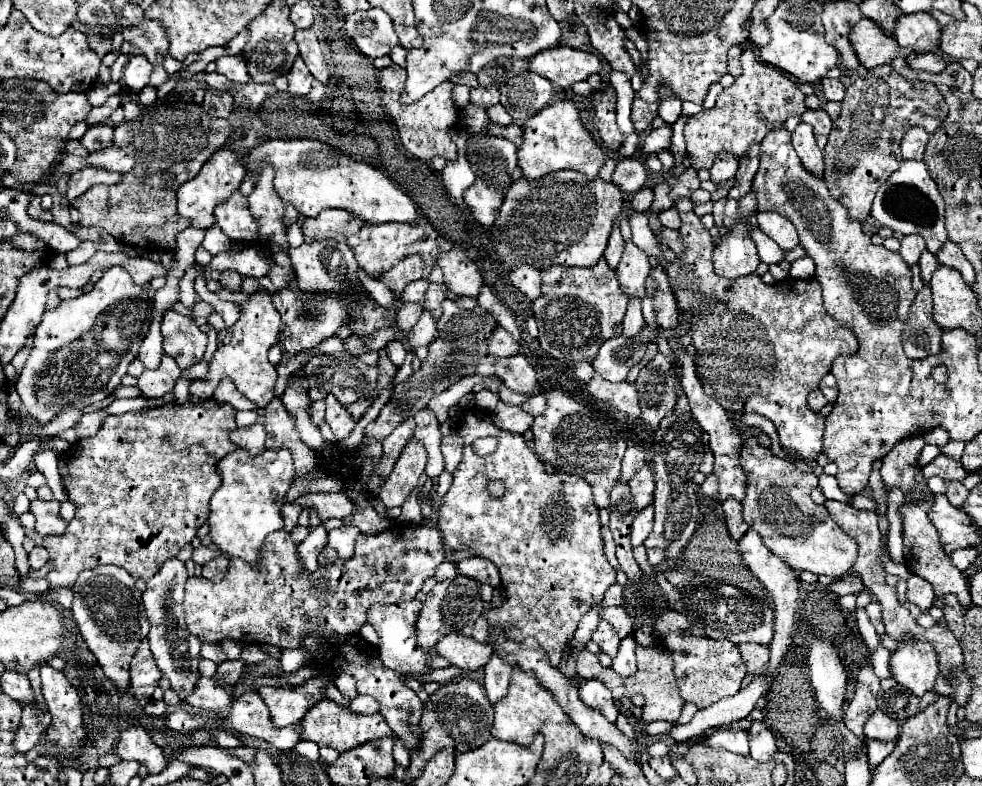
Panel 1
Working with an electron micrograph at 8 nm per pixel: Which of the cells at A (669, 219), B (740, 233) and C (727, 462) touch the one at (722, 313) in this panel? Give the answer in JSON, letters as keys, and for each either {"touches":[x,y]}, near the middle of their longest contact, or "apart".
{"A":{"touches":[679,216]},"B":{"touches":[720,275]},"C":{"touches":[705,390]}}

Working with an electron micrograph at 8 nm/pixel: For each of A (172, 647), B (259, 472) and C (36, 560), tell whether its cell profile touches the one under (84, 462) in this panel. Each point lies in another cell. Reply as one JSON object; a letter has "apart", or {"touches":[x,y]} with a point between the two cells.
{"A":{"touches":[160,567]},"B":{"touches":[219,486]},"C":{"touches":[46,550]}}

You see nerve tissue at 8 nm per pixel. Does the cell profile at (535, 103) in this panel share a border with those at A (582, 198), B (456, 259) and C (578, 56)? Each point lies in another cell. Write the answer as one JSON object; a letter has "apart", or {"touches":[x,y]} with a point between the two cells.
{"A":"apart","B":"apart","C":{"touches":[544,76]}}

